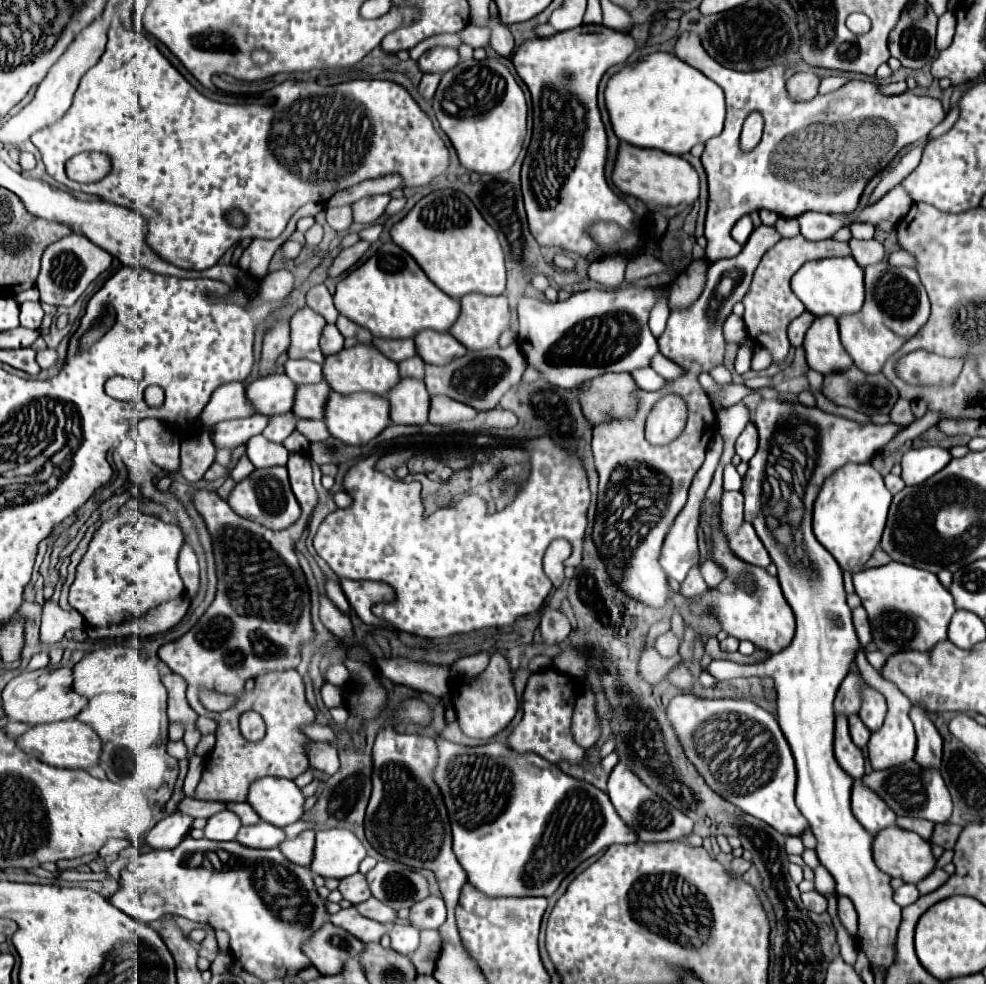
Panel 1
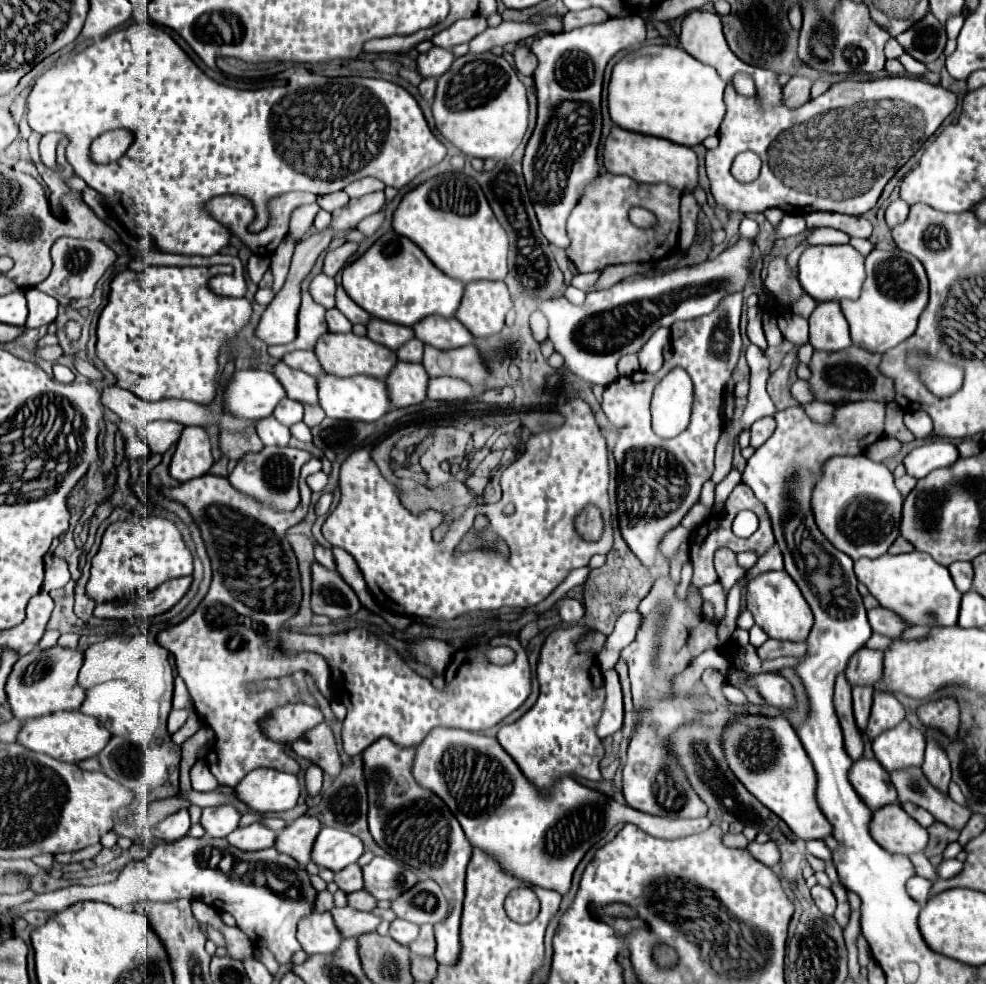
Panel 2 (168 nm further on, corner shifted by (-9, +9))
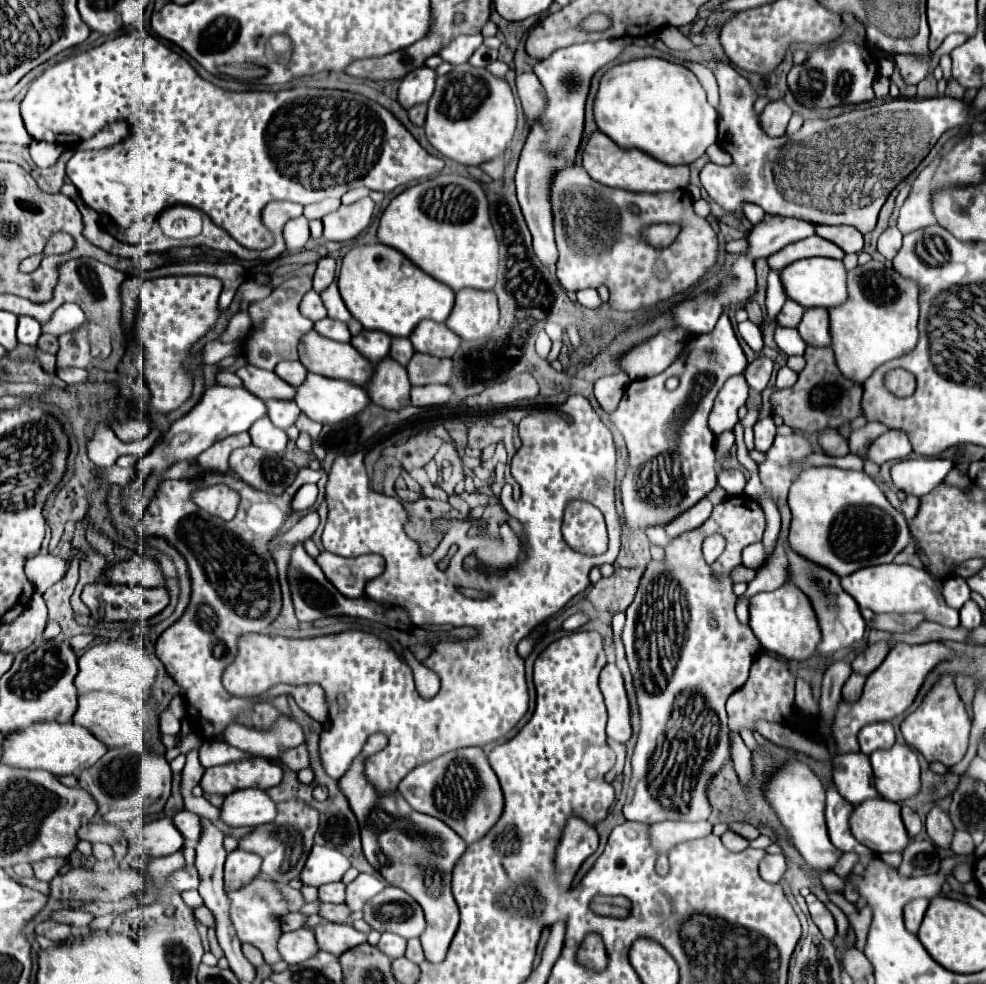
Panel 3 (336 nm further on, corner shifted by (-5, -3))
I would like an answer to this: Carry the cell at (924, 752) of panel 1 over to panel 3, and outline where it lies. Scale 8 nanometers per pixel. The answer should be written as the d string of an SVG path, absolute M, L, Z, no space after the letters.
M935 804L931 808L931 812L927 814L927 820L925 820L925 826L927 826L929 838L939 848L949 848L949 840L953 838L953 822L951 822L949 814L941 806Z

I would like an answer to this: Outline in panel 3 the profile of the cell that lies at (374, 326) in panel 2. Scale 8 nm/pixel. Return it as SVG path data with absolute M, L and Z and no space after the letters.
M361 330L361 334L351 338L351 344L373 364L387 358L391 350L391 338L379 330Z

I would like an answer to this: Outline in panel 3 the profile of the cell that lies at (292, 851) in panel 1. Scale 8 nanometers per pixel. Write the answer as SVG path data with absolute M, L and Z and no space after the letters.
M301 800L279 802L277 810L279 810L277 820L265 826L257 826L247 838L239 840L239 848L257 852L263 858L261 872L283 886L283 884L289 884L293 878L297 878L301 874L301 868L307 862L307 856L313 848L313 836L319 826L319 812L315 808L309 808Z

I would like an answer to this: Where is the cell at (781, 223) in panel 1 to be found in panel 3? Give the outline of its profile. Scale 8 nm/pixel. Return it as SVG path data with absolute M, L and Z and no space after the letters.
M815 226L815 234L837 244L847 254L863 250L863 234L853 226Z

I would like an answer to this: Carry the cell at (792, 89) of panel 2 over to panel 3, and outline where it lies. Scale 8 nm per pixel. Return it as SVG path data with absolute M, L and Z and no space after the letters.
M779 98L771 104L767 104L765 110L761 112L761 126L765 128L765 132L769 136L783 136L791 114L793 114L793 110L789 108L789 104L783 98Z

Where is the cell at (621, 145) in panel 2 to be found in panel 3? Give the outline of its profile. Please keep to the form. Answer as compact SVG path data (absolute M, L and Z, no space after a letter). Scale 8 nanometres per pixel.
M595 132L589 138L589 142L583 150L583 168L587 170L587 174L593 180L597 180L605 186L623 188L629 192L671 192L671 190L687 188L687 184L689 184L689 166L685 166L685 164L669 166L637 148L631 148L631 150L619 148L603 132Z

